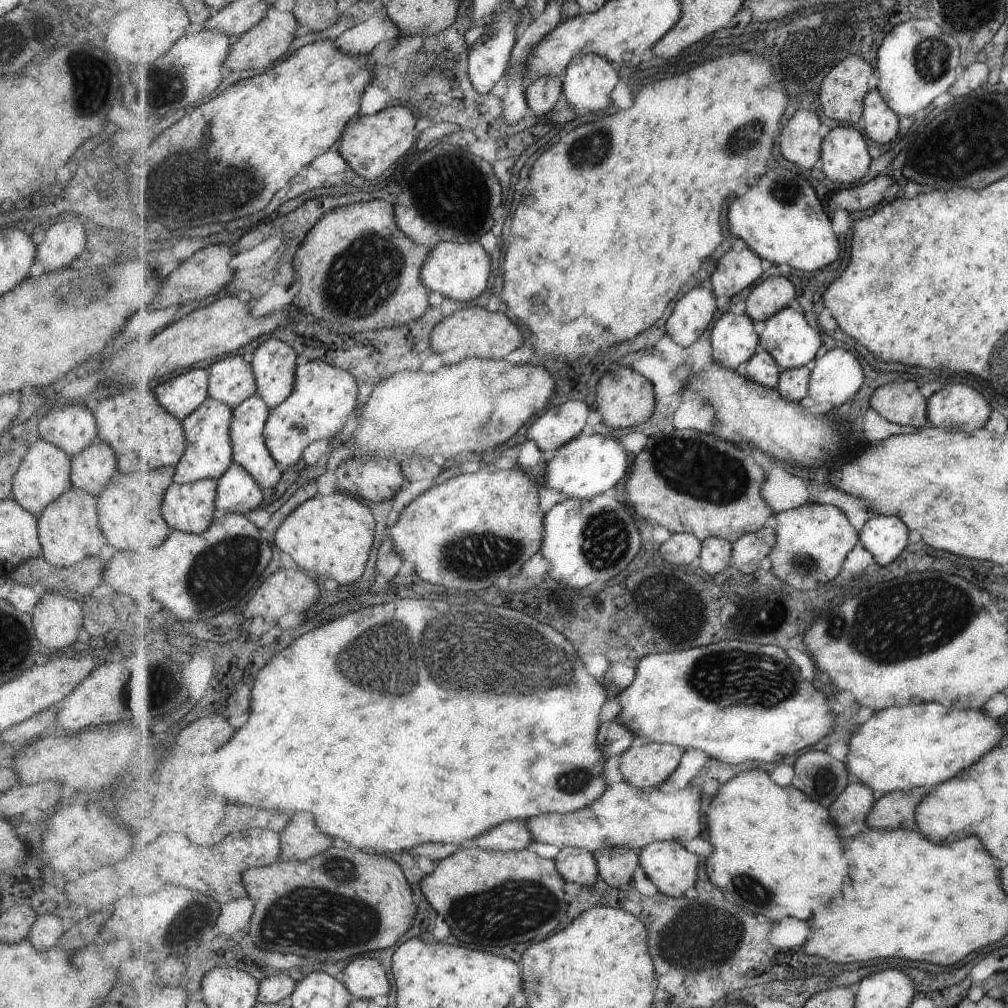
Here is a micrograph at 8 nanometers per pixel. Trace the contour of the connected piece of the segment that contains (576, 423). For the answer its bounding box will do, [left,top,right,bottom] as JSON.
[526,402,592,451]

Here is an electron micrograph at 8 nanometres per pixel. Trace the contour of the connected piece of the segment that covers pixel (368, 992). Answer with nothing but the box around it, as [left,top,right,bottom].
[338,956,391,1000]

